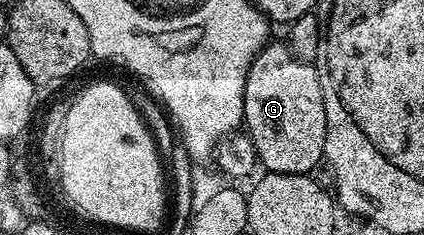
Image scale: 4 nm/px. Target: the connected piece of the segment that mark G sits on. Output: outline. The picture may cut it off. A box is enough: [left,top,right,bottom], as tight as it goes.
[243,42,327,175]

